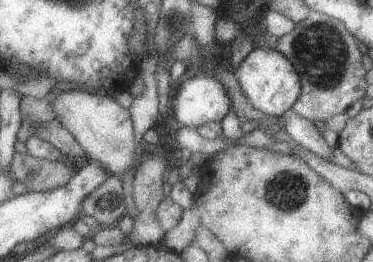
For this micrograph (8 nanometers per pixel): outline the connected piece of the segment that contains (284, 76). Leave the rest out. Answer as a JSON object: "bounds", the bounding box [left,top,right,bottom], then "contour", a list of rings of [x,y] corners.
{"bounds":[236,47,303,117],"contour":[[[268,47],[257,48],[236,70],[240,84],[250,98],[250,102],[264,110],[266,114],[276,117],[284,117],[295,108],[298,100],[303,96],[303,80],[294,62],[277,49]]]}

